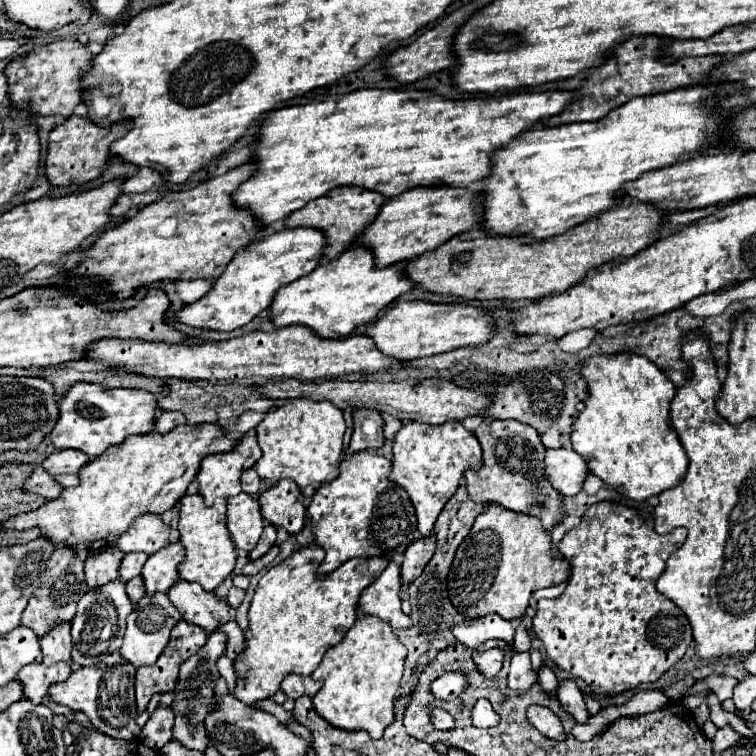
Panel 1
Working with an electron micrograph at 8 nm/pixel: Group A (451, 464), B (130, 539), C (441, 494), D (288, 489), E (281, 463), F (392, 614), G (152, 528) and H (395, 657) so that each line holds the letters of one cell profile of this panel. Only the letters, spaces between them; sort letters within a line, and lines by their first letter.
A C
B G
D
E
F
H

